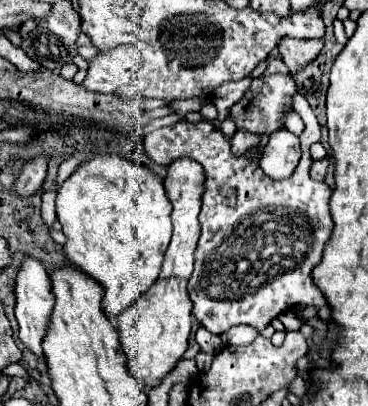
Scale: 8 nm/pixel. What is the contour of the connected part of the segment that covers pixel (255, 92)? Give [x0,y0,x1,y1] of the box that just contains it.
[229,74,297,138]

